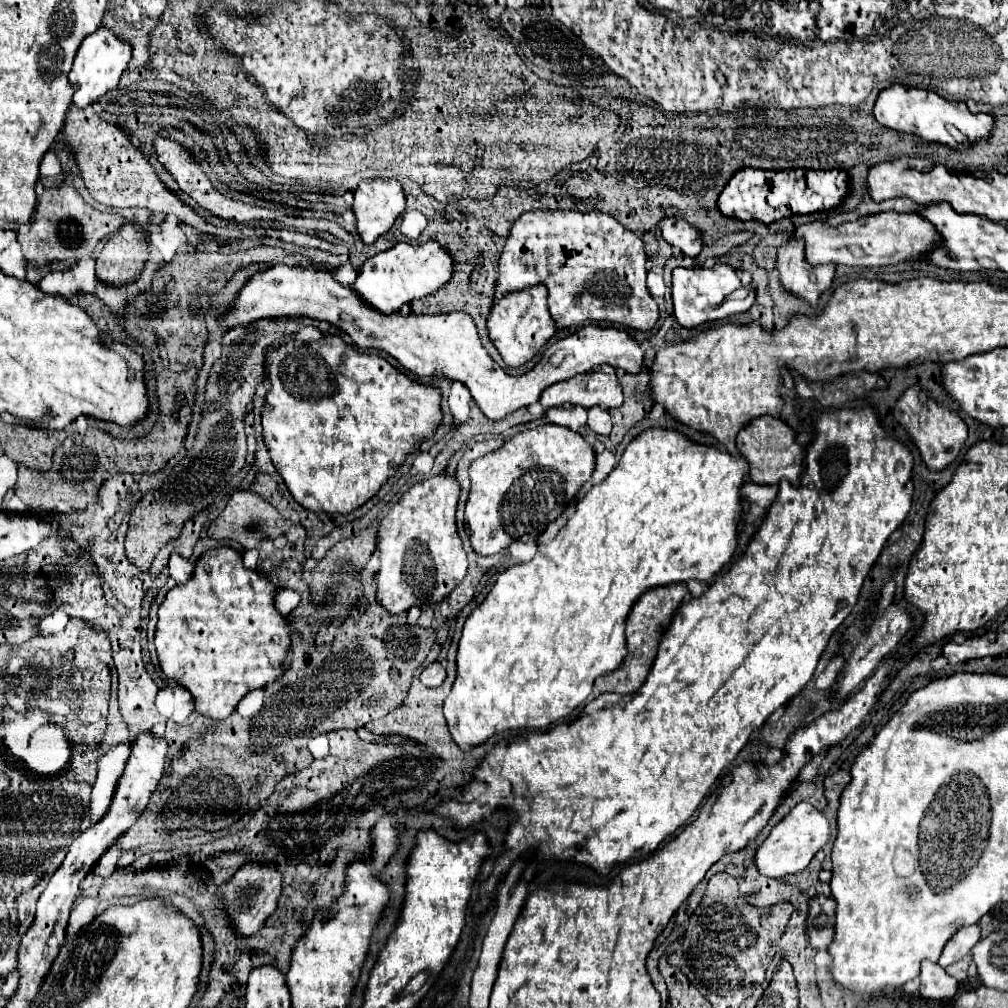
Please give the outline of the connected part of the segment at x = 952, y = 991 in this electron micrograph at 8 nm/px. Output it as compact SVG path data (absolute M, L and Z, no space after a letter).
M925 960L921 964L921 996L929 1000L949 1000L957 994L959 982L949 976L939 964Z

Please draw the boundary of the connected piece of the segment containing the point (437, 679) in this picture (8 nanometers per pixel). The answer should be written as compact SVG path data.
M439 662L429 664L429 666L421 672L421 682L423 682L425 686L429 686L429 688L439 686L443 680L445 680L445 668L443 668Z

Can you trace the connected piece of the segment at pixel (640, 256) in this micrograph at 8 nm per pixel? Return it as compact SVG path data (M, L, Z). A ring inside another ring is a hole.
M533 210L525 212L509 232L495 290L499 298L505 292L545 284L549 288L549 312L559 328L583 322L611 322L647 332L659 320L659 308L645 286L645 262L643 242L609 214L599 210L585 214Z

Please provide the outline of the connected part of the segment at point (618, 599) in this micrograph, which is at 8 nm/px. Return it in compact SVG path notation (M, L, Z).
M649 428L643 434L639 434L627 446L625 454L621 456L619 466L601 484L591 486L591 490L583 496L583 500L577 502L577 512L567 522L567 526L561 528L559 534L551 542L541 544L537 556L533 560L523 562L523 564L515 564L515 566L507 568L503 574L499 574L495 586L491 588L491 592L487 594L483 604L479 604L471 612L471 616L467 618L467 622L463 626L461 640L459 640L459 650L457 650L457 678L455 678L453 690L447 696L445 706L443 706L447 724L449 724L449 732L451 732L453 740L459 744L459 748L469 750L471 746L485 742L489 736L503 732L503 730L509 730L509 728L535 728L535 730L539 730L539 728L545 728L545 726L557 722L563 716L569 716L579 704L583 704L587 700L587 696L591 694L595 678L613 672L623 662L623 658L627 654L625 620L627 620L627 614L631 612L633 604L637 602L637 598L643 592L647 592L649 588L667 586L673 582L687 582L691 578L695 578L699 582L709 582L723 568L723 564L727 564L731 560L731 554L737 546L737 522L735 522L735 518L739 518L739 514L741 514L739 488L747 480L747 468L749 466L747 466L745 458L731 456L731 454L721 452L717 448L693 444L681 432L675 432L675 430Z

